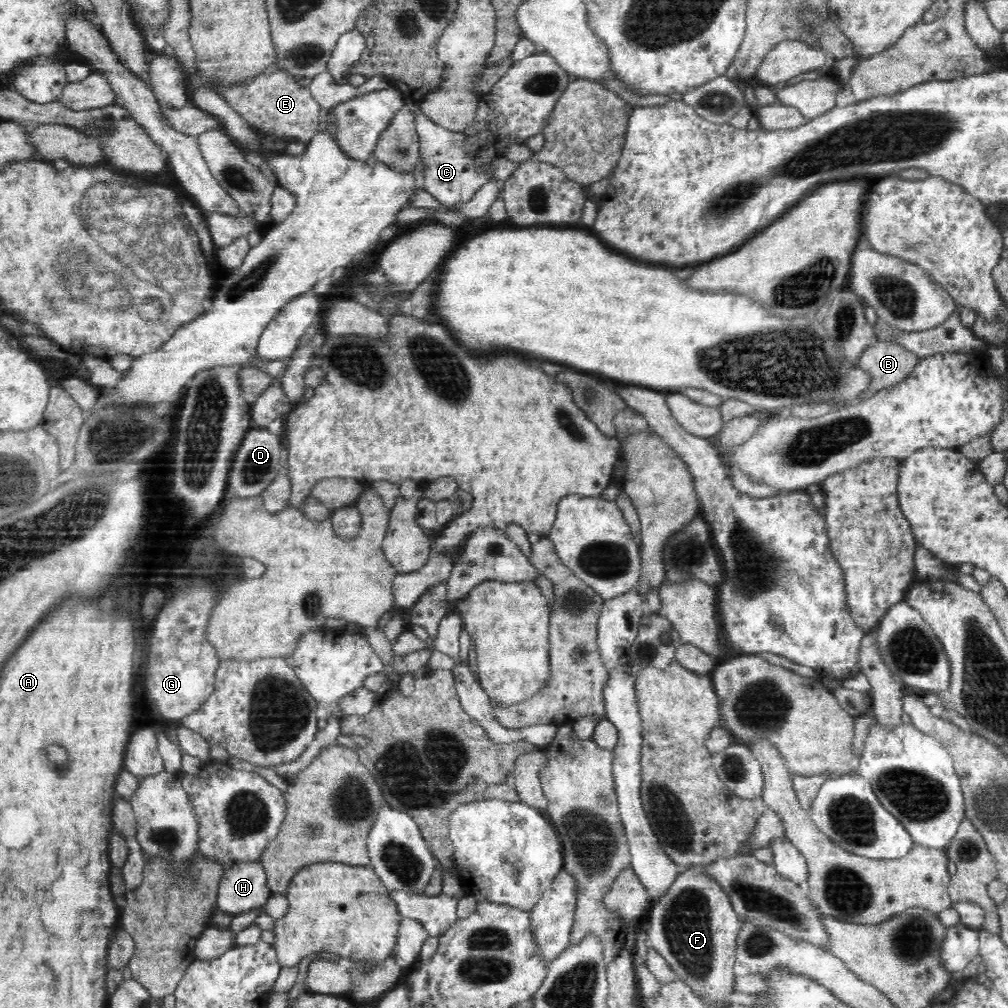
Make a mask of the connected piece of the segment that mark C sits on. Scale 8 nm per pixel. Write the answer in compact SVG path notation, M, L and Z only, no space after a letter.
M421 109L413 112L413 122L419 139L421 162L423 162L424 190L442 204L454 206L472 200L472 196L488 181L477 164L464 153L463 134L442 128L430 120Z

